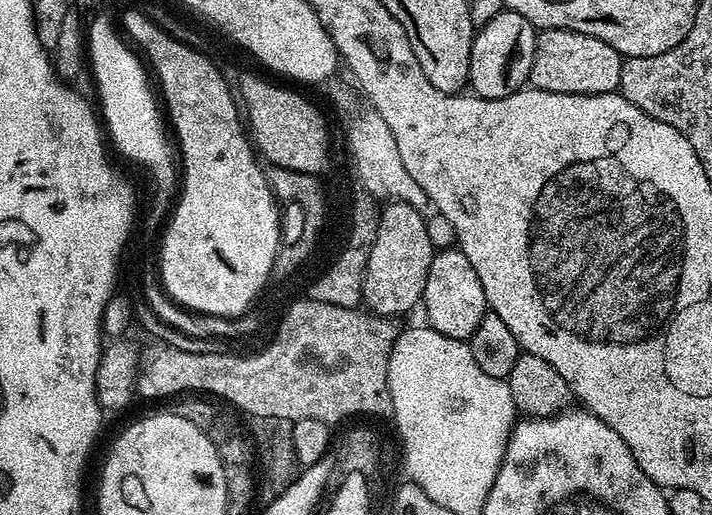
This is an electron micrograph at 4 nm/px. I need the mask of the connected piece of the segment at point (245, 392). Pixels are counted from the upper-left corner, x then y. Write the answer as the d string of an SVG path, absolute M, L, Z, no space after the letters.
M296 304L284 320L280 340L272 345L264 356L252 360L237 360L229 352L184 352L167 346L156 346L153 352L144 352L136 376L135 391L144 395L148 402L159 399L164 392L179 388L208 388L223 393L244 408L252 409L266 418L286 418L293 422L314 418L329 426L336 426L347 416L360 416L369 412L372 416L387 417L392 411L392 399L388 389L388 363L394 342L400 337L397 321L386 316L377 316L369 310L352 308L346 312L327 304Z

